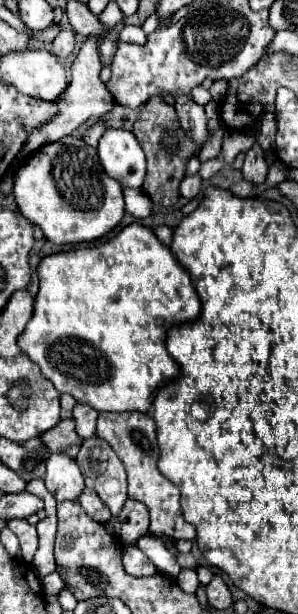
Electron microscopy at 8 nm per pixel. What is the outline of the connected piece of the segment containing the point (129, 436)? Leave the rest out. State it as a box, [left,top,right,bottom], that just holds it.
[96,413,196,539]

